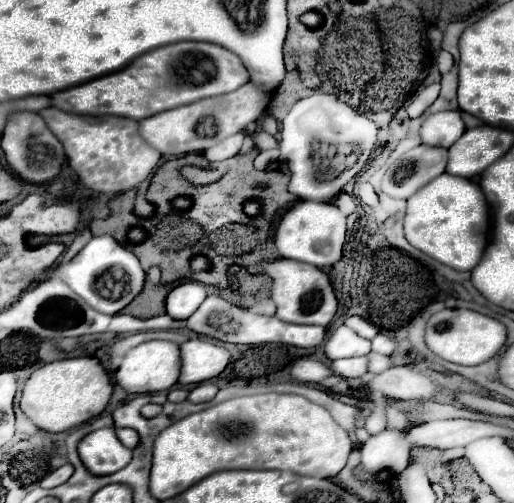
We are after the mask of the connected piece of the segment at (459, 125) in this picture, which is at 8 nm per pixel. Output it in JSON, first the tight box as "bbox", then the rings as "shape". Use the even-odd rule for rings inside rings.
{"bbox":[421,110,465,144],"shape":[[[459,110],[437,112],[431,114],[421,126],[423,144],[453,144],[465,132],[465,124],[461,120]]]}

